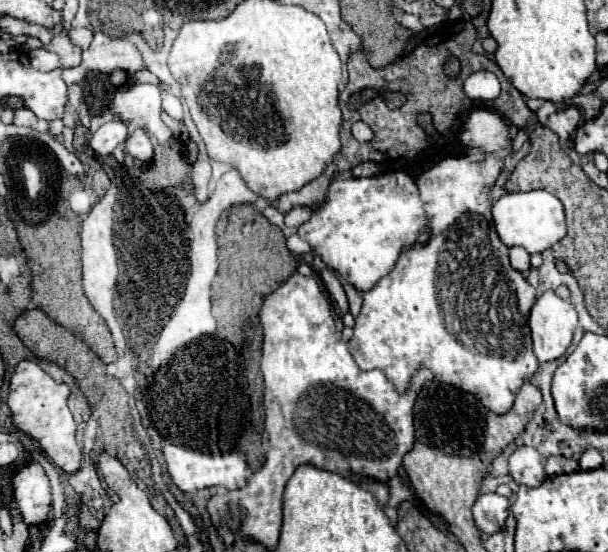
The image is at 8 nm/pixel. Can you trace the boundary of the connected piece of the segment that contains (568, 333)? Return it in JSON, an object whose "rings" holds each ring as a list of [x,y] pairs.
{"rings":[[[544,292],[530,312],[532,342],[538,362],[564,356],[572,342],[576,324],[578,314],[574,306],[568,300],[558,298],[554,292]]]}

